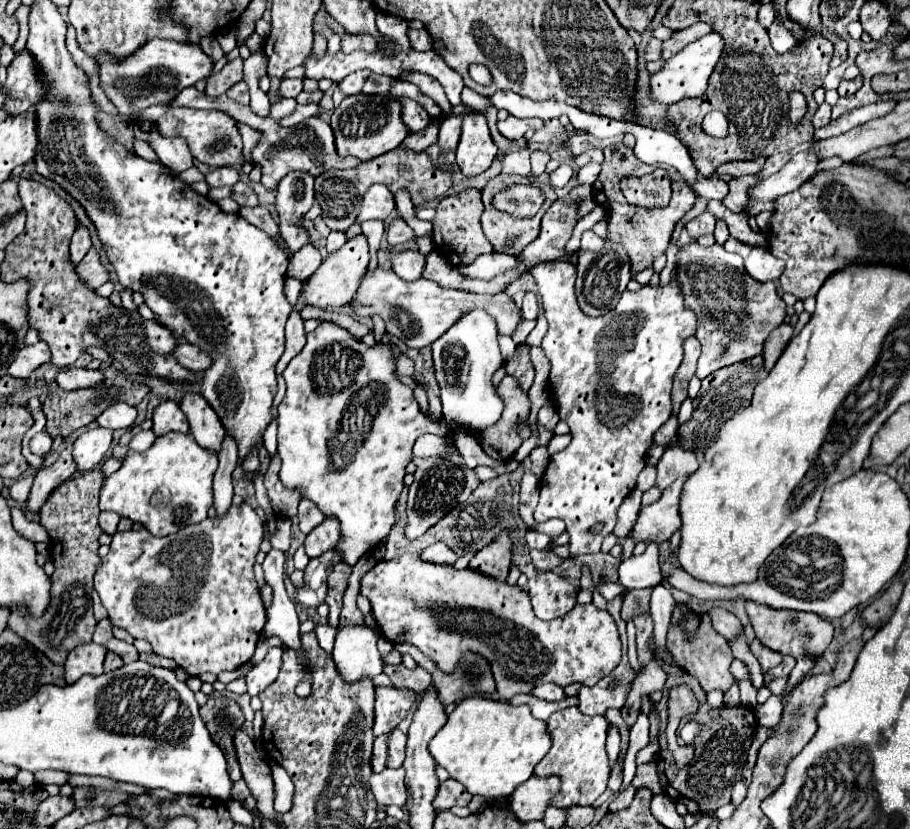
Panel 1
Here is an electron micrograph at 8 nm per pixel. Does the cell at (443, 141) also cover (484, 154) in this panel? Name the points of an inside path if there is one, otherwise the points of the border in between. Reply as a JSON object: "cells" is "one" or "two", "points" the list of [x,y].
{"cells":"two","points":[[455,149],[457,148],[460,140],[463,115]]}

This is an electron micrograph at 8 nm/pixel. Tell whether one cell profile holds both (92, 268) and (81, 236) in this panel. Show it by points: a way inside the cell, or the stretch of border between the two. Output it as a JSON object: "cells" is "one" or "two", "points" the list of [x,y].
{"cells":"two","points":[[75,267],[78,266],[78,263],[80,263],[82,259],[84,259],[84,257],[88,254],[88,251],[90,251],[91,248],[93,248]]}

